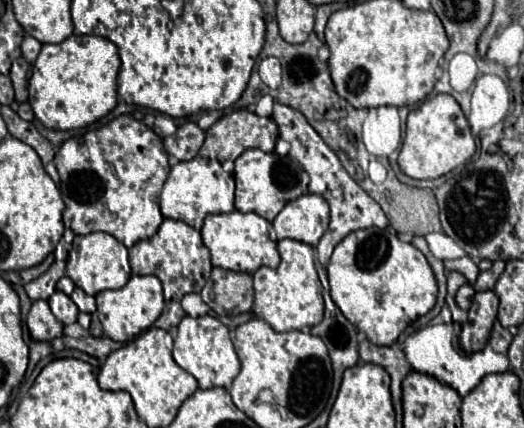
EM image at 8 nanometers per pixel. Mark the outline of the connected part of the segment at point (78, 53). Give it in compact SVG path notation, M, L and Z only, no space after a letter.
M71 35L57 45L43 45L29 81L29 103L35 117L49 129L81 129L117 105L117 71L121 67L117 47L97 35Z

